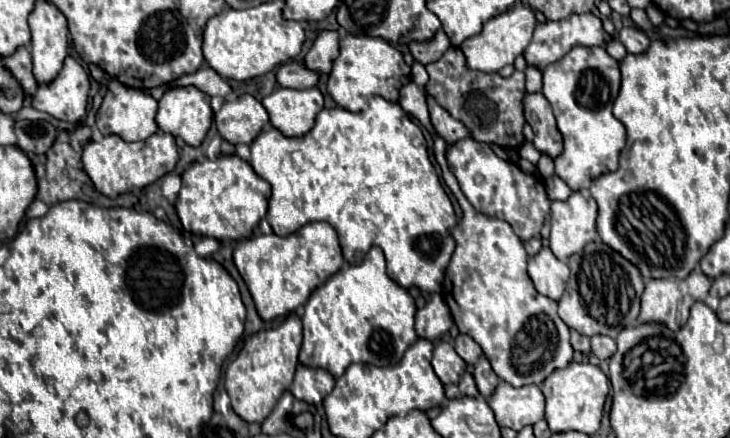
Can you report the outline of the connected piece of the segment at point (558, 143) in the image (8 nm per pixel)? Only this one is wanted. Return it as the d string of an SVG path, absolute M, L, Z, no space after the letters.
M542 92L526 94L526 98L524 98L524 118L536 134L534 136L536 150L550 156L552 160L558 158L562 154L562 134L556 126L552 106L544 98Z

